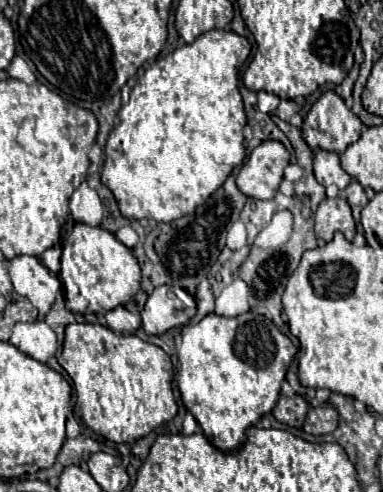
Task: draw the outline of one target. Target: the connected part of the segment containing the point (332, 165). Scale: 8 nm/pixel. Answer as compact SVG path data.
M318 150L314 156L314 176L322 186L336 184L340 190L344 190L350 184L350 176L342 170L340 158L336 152Z

